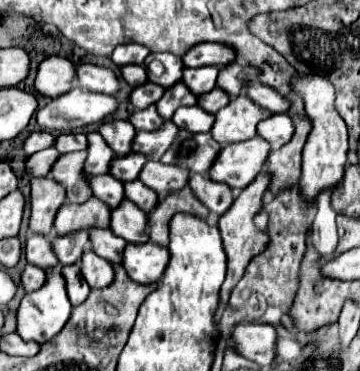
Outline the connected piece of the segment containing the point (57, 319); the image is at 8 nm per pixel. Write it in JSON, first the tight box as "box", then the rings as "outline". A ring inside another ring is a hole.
{"box":[17,269,71,345],"outline":[[[47,269],[47,283],[33,291],[27,293],[19,305],[17,311],[17,333],[25,339],[25,341],[37,341],[39,345],[53,339],[67,323],[69,315],[71,315],[71,303],[67,299],[67,291],[65,291],[65,279],[61,277],[59,271],[55,269]]]}

